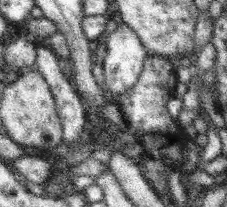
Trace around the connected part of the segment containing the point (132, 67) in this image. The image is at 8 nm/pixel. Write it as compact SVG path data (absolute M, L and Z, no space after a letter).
M119 20L116 29L104 38L104 41L106 43L103 65L105 83L108 91L113 95L113 103L119 105L121 95L137 82L148 53L132 28Z

